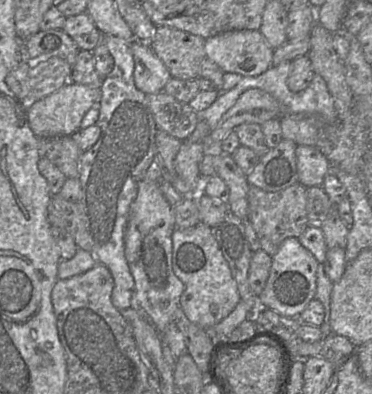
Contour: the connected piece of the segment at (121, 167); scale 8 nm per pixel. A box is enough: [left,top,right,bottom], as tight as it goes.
[78,35,157,349]

